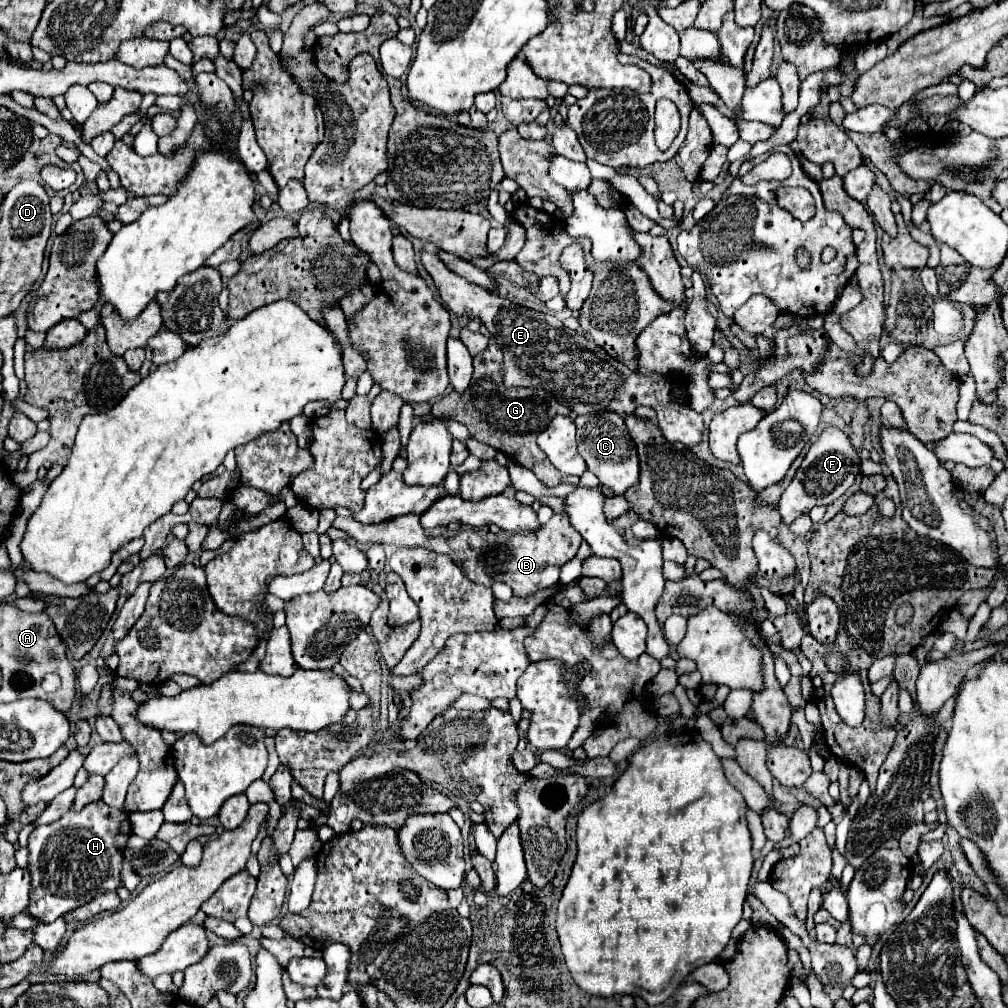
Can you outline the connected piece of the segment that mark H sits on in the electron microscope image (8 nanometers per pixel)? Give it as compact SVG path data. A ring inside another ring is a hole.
M103 801L89 803L81 811L67 811L59 821L33 829L29 835L29 915L51 923L87 901L93 901L99 893L115 893L123 885L123 849L131 833L129 813L113 809Z

